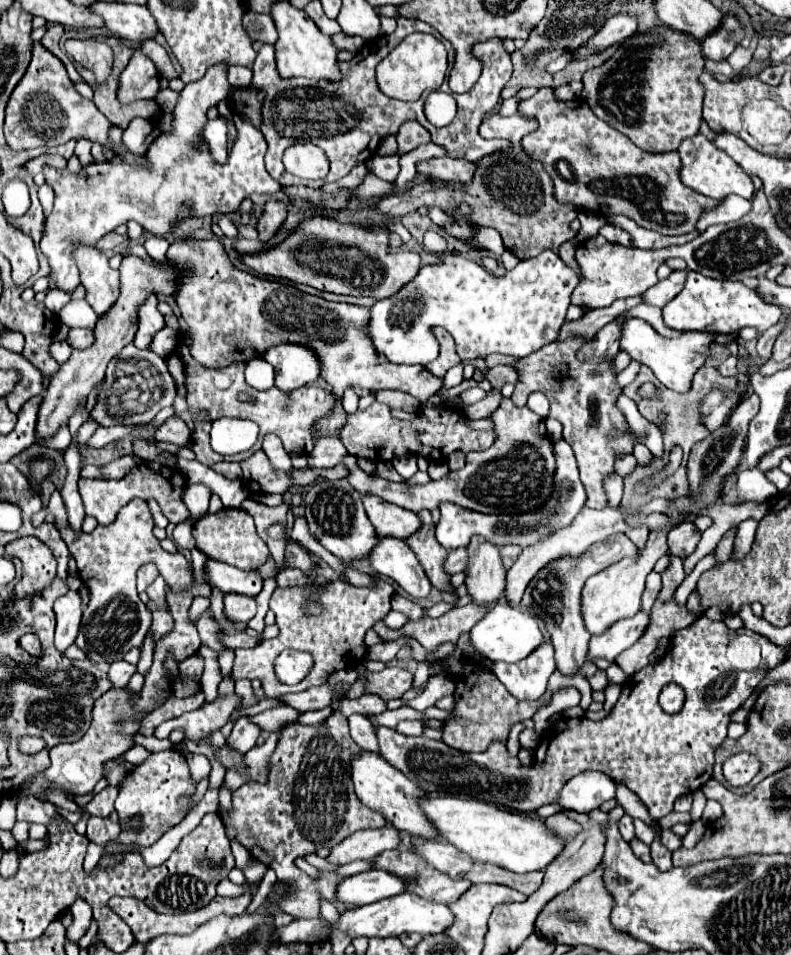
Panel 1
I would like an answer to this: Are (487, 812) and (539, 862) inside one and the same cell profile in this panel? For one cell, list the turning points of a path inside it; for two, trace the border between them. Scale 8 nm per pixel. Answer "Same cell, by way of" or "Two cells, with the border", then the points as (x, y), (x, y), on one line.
Same cell, by way of (516, 839)

